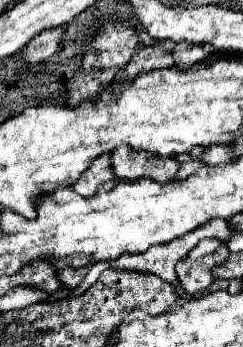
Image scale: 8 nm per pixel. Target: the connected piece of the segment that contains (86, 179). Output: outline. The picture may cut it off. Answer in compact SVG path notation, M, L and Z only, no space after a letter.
M101 154L97 160L93 160L93 164L81 174L81 180L77 180L77 184L73 184L73 190L85 198L93 196L97 186L113 180L115 174L111 170L111 156L109 154Z

